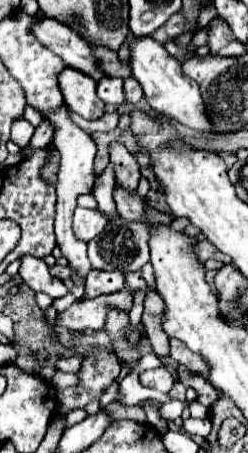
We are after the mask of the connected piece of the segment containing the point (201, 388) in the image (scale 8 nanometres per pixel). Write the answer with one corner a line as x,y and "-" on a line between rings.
181,366
179,378
181,378
181,384
185,384
185,388
195,388
197,400
199,400
205,408
211,408
211,404
219,398
219,396
215,396
215,388
213,388
203,376
199,376
199,378
197,378
197,376
189,376
189,370
183,368
183,366

